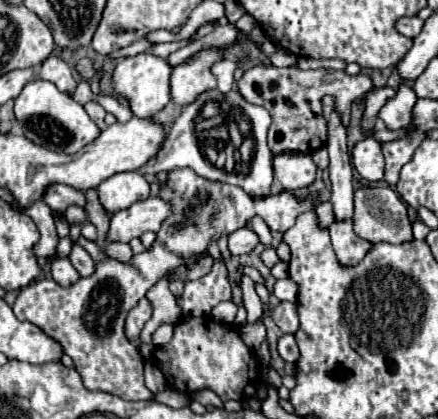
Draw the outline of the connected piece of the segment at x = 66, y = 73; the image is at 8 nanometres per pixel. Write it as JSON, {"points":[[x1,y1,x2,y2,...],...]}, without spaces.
{"points":[[53,55,49,59,45,59,45,63,41,67,41,77,45,81,51,81,53,85,57,85,57,89,63,91,63,93,65,91,73,93,75,87,77,87,77,81,73,79,69,65,63,59,53,57]]}

